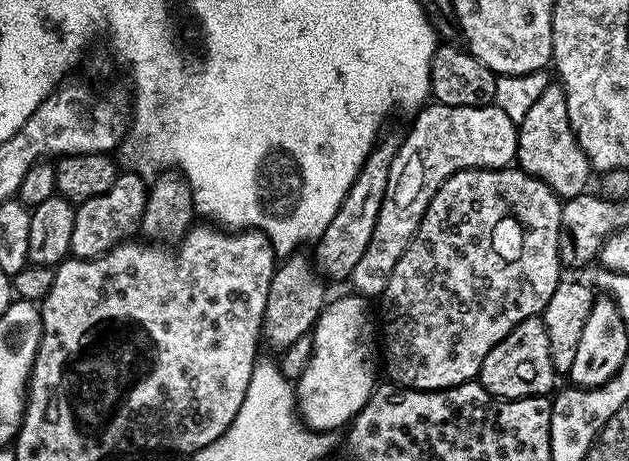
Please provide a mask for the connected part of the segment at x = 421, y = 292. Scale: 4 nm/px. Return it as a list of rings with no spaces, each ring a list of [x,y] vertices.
[[[502,168],[499,170],[460,170],[458,174],[453,174],[446,180],[439,188],[439,192],[435,192],[435,196],[431,200],[431,204],[427,204],[427,212],[423,216],[423,220],[419,224],[419,228],[415,232],[415,236],[411,240],[411,244],[403,252],[403,256],[399,256],[399,260],[395,264],[395,268],[391,272],[391,280],[387,280],[387,288],[385,293],[380,295],[379,302],[381,302],[381,322],[379,326],[379,334],[385,337],[385,362],[383,358],[383,366],[389,369],[389,374],[394,383],[398,386],[408,386],[411,390],[448,390],[451,386],[462,386],[464,382],[474,381],[481,373],[481,365],[487,356],[487,352],[491,352],[491,348],[495,348],[495,344],[499,344],[499,340],[503,340],[515,327],[523,320],[528,318],[536,318],[542,313],[547,304],[547,300],[551,300],[551,292],[555,292],[555,288],[563,280],[563,263],[561,260],[561,253],[559,252],[559,228],[561,227],[561,207],[563,205],[562,199],[558,198],[553,193],[551,188],[547,188],[547,184],[543,184],[539,179],[532,178],[530,174],[525,173],[520,168]]]

